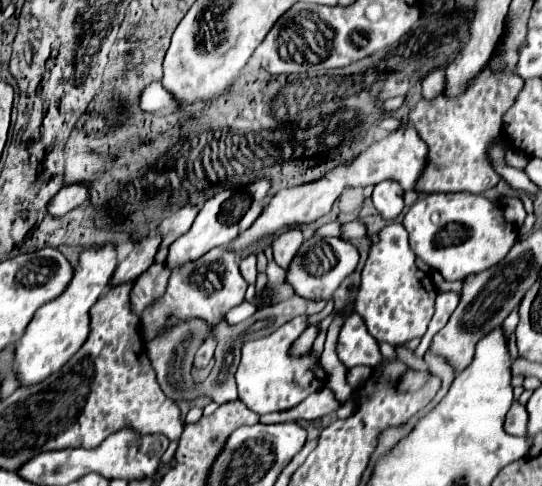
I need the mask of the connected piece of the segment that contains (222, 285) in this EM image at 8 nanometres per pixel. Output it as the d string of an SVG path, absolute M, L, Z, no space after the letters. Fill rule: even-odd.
M222 247L210 249L200 259L172 271L164 297L160 297L152 307L148 307L142 317L142 335L146 341L150 341L152 337L156 337L156 333L164 327L168 319L182 321L190 317L202 317L208 323L218 323L228 309L244 301L246 289L248 289L248 283L240 273L236 253L226 251Z

